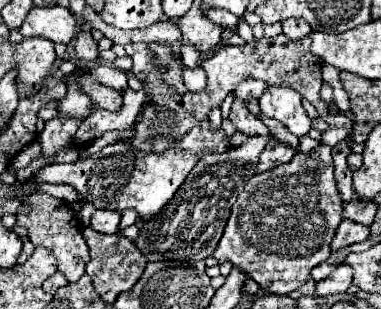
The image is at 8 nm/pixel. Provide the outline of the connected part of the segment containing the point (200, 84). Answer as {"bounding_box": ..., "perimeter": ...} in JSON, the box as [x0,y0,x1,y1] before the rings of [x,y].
{"bounding_box":[183,66,207,92],"perimeter":[[[197,66],[195,70],[187,70],[187,68],[185,68],[183,76],[185,76],[185,78],[183,78],[183,80],[185,80],[185,86],[187,86],[191,92],[199,92],[199,90],[205,88],[207,78],[205,78],[205,70],[203,70],[201,66]]]}

